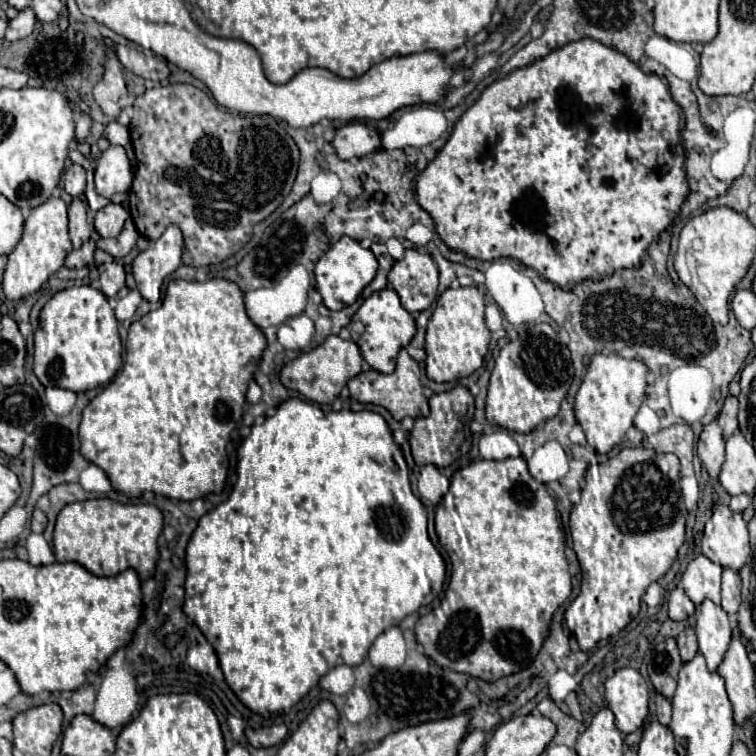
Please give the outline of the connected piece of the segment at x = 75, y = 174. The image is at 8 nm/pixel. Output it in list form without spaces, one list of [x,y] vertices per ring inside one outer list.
[[[71,164],[63,176],[63,188],[71,196],[81,196],[85,192],[85,168],[79,164]]]

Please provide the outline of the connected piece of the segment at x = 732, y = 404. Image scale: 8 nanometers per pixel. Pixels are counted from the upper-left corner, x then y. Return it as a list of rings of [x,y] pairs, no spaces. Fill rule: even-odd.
[[[729,396],[729,398],[725,400],[725,406],[723,406],[717,422],[719,422],[721,430],[723,430],[723,438],[727,440],[727,438],[737,430],[737,426],[739,426],[739,424],[737,424],[737,398]]]

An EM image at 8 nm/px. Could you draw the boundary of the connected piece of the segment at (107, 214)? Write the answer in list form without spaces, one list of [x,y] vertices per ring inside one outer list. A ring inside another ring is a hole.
[[[107,204],[95,214],[95,230],[99,232],[101,238],[115,238],[123,230],[123,224],[127,218],[129,218],[129,212],[123,206]]]

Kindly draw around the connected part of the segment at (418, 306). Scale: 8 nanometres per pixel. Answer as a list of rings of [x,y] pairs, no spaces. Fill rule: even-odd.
[[[409,248],[405,258],[395,262],[389,272],[389,284],[397,290],[401,304],[407,312],[423,312],[437,298],[439,270],[429,252]],[[409,280],[415,280],[411,286]]]

